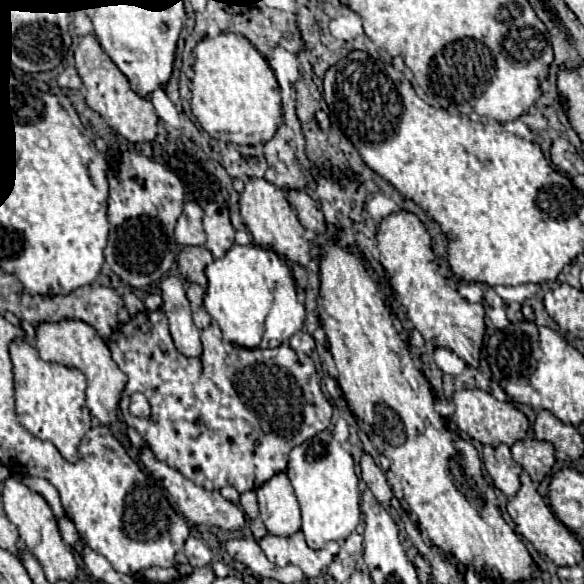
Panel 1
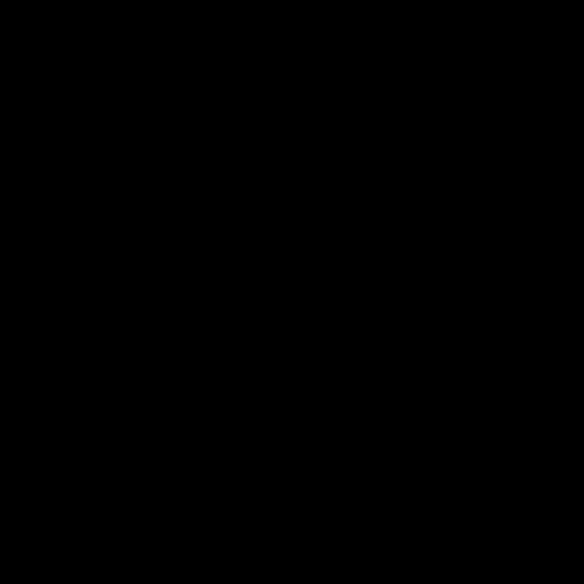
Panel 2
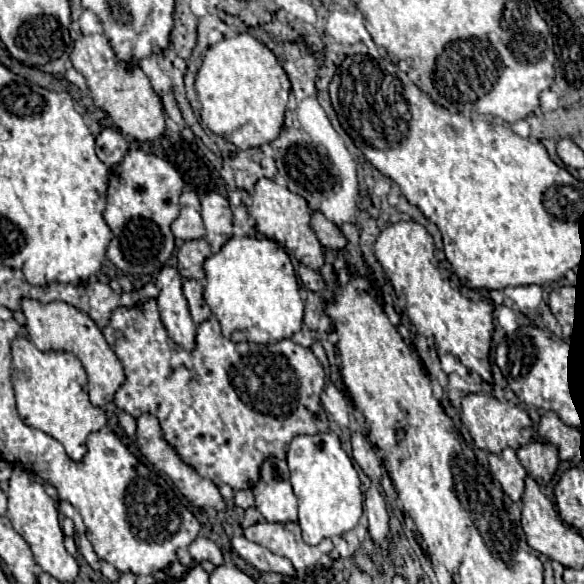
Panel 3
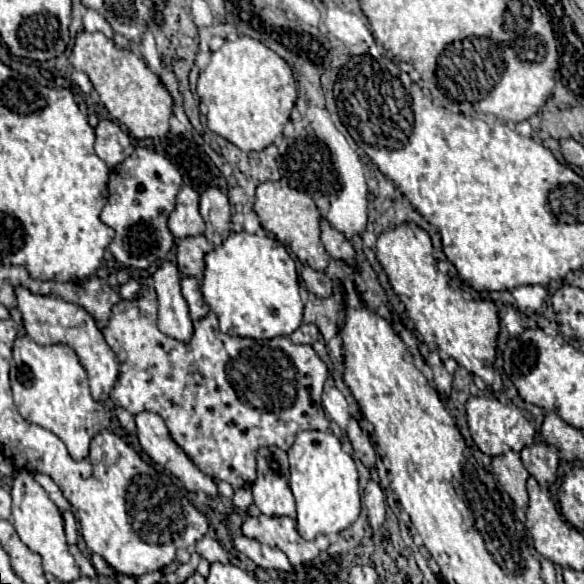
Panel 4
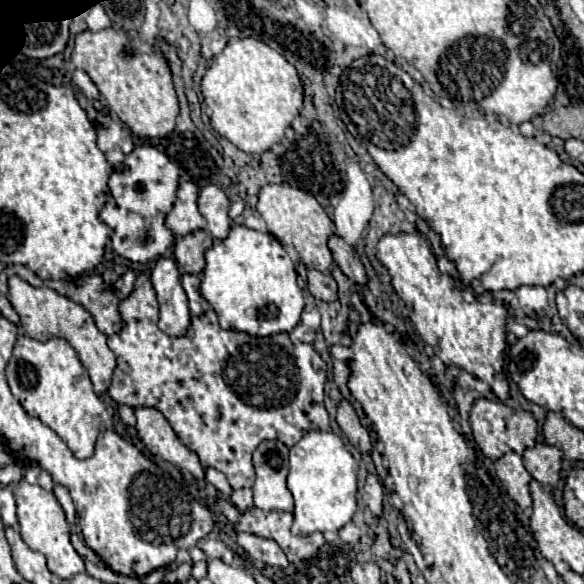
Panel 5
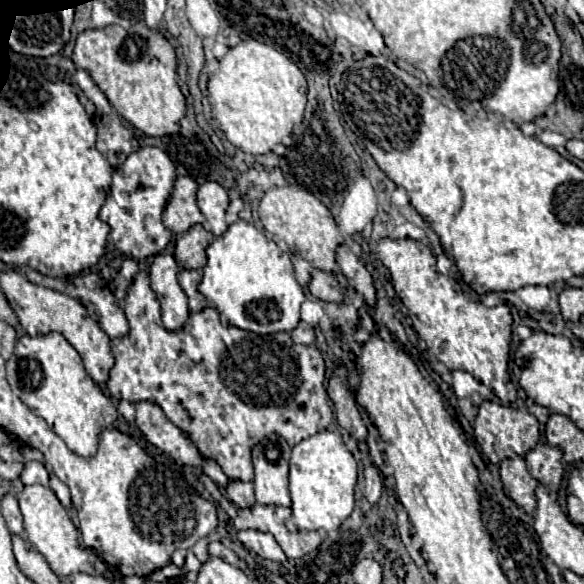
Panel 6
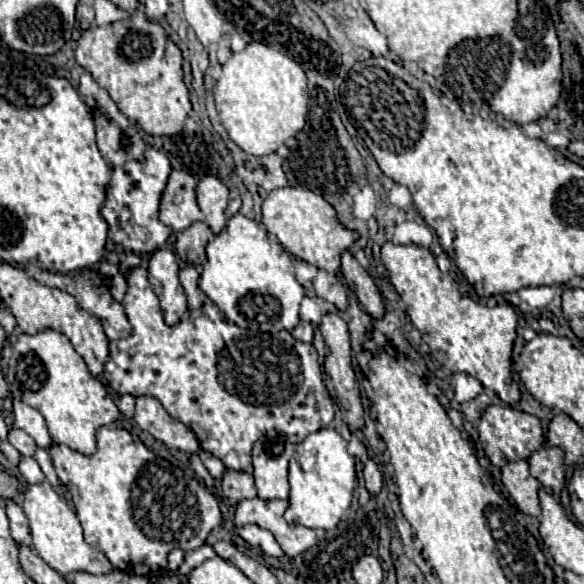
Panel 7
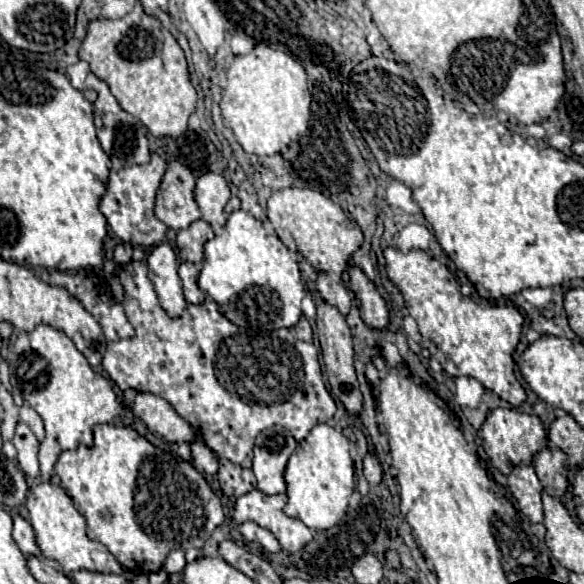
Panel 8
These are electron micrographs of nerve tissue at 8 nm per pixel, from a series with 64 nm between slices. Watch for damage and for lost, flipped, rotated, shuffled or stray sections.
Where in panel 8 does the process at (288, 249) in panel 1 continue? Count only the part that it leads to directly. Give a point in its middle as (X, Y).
(327, 238)

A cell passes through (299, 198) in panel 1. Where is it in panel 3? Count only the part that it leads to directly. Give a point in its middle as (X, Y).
(329, 235)

